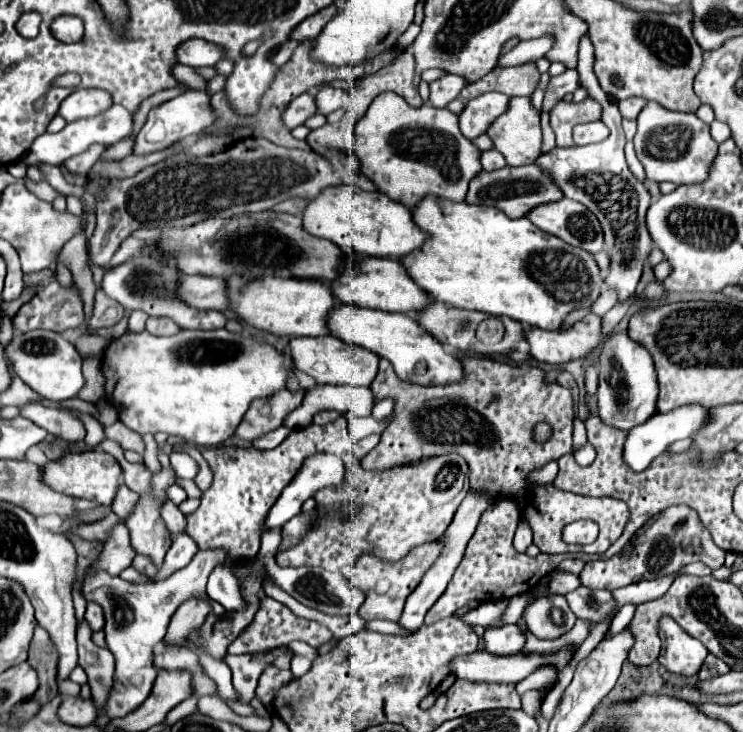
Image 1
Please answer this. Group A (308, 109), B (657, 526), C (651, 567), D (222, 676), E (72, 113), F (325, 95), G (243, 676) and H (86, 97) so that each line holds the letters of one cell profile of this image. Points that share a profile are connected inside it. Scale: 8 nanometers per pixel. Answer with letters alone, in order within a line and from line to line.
A
B C
D
E H
F
G

